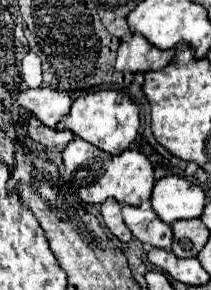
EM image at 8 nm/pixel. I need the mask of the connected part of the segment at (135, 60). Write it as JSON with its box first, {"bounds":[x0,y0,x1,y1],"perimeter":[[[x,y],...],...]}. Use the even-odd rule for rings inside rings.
{"bounds":[115,34,175,72],"perimeter":[[[141,34],[123,40],[117,52],[115,70],[119,72],[147,72],[161,70],[175,58],[175,50],[159,50],[149,44]]]}

